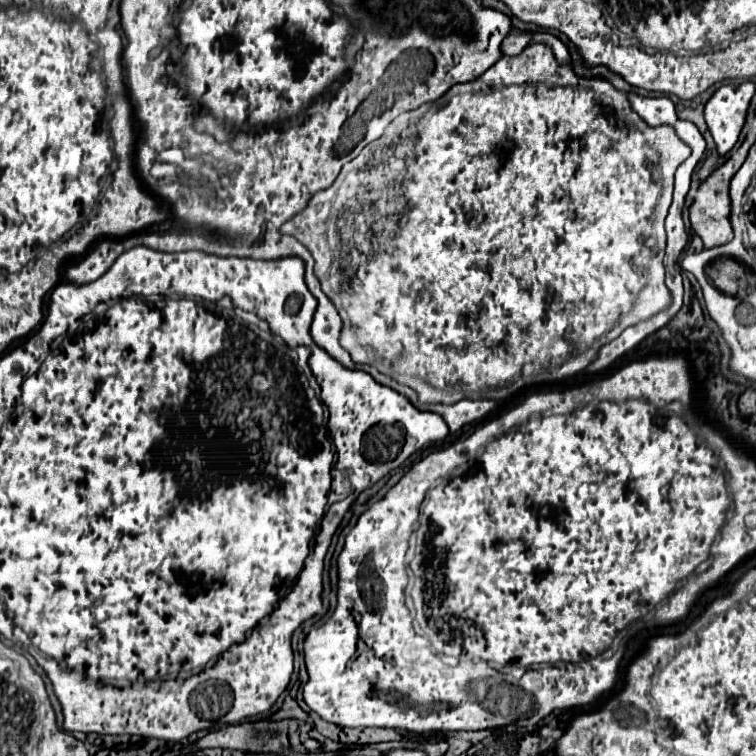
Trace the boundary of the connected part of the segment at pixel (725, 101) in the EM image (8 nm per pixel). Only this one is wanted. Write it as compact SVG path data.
M743 82L737 86L725 84L719 90L715 90L713 96L707 100L703 116L715 140L717 152L721 156L727 154L739 138L753 92L755 92L753 82Z

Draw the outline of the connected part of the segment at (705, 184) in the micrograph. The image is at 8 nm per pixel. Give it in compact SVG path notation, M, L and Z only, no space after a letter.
M747 138L743 140L743 144L739 148L735 148L729 158L717 166L709 176L707 180L703 180L697 188L697 194L695 194L695 200L693 204L689 206L689 222L691 222L691 228L693 232L703 240L703 246L705 248L715 248L715 246L721 246L721 244L727 244L731 240L731 224L727 222L727 214L729 214L729 198L727 198L727 182L731 180L731 176L739 170L739 166L745 162L747 158L747 150L751 148L751 144L755 142L755 138Z

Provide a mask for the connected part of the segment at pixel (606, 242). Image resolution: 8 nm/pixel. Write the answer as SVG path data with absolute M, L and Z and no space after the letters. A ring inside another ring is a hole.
M539 44L527 46L517 56L503 56L475 82L451 86L439 100L425 104L417 110L405 112L401 118L397 118L387 128L383 138L379 138L379 154L371 154L371 156L359 154L355 160L343 166L337 180L327 190L317 192L305 210L301 210L295 218L287 220L281 226L281 234L295 236L313 254L315 276L321 280L323 292L327 292L327 280L329 280L331 286L329 298L335 302L339 316L343 318L343 334L339 340L341 346L351 354L353 362L369 364L379 372L383 372L385 376L397 380L399 384L407 384L419 394L419 400L423 404L455 404L463 398L503 400L531 384L555 382L567 376L575 376L577 372L585 370L591 358L595 358L599 346L617 338L627 326L663 312L673 300L671 292L663 282L665 278L663 220L671 206L673 174L677 166L689 158L691 148L685 142L681 142L677 134L667 126L651 128L645 122L639 122L637 128L639 130L635 130L635 122L631 122L631 106L623 92L615 90L609 82L601 78L579 78L569 66L555 62L555 56L547 46L539 46ZM537 82L543 82L545 86L509 86L509 84L537 84ZM651 221L657 236L653 254L647 244L649 240L647 232L651 230Z

